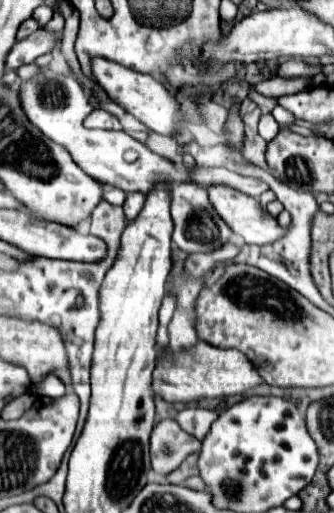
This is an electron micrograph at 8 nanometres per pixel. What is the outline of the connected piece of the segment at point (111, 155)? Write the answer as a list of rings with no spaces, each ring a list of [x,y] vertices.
[[[44,68],[38,76],[24,82],[20,86],[20,102],[26,110],[30,122],[42,130],[50,140],[64,146],[74,162],[90,174],[94,180],[98,180],[104,186],[116,186],[124,192],[148,192],[160,182],[196,182],[200,186],[230,186],[238,192],[244,192],[248,196],[260,196],[264,190],[268,190],[266,182],[256,178],[246,178],[236,172],[230,172],[226,168],[192,168],[184,170],[182,166],[174,164],[168,158],[162,158],[154,154],[150,148],[146,148],[142,142],[130,138],[126,132],[114,132],[114,130],[86,130],[82,126],[82,120],[92,112],[92,106],[88,104],[88,94],[82,90],[76,78],[70,74],[56,74],[48,68]]]

